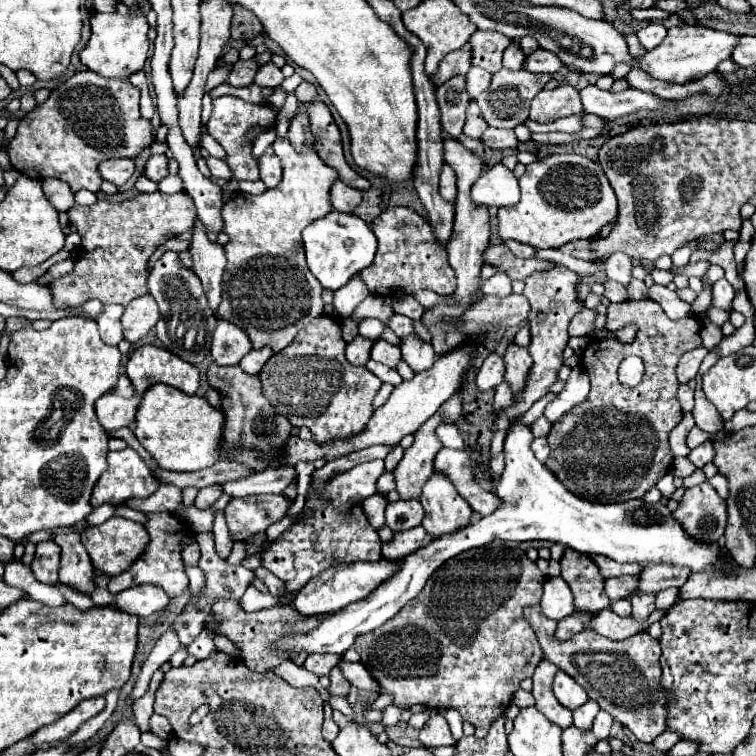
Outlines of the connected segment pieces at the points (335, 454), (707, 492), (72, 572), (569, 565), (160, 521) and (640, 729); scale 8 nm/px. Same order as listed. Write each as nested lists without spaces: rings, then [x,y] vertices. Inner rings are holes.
[[[472,344],[460,346],[458,350],[448,352],[444,358],[438,358],[430,370],[424,370],[422,374],[416,374],[412,380],[404,380],[400,386],[394,388],[394,392],[388,398],[388,402],[374,412],[372,420],[368,422],[368,426],[366,426],[366,430],[362,434],[358,434],[358,436],[354,436],[350,440],[332,442],[328,446],[326,444],[318,446],[312,440],[304,442],[298,436],[294,436],[294,438],[290,438],[290,442],[288,442],[286,450],[284,450],[284,458],[282,460],[288,466],[294,466],[300,460],[314,462],[318,458],[322,458],[322,460],[328,462],[328,460],[340,458],[344,454],[350,454],[350,452],[356,452],[356,450],[362,450],[362,448],[368,448],[368,446],[374,446],[374,444],[398,444],[406,434],[414,434],[458,390],[462,374],[466,370],[466,366],[468,366],[474,350],[476,348]]]
[[[702,482],[684,492],[674,510],[674,518],[678,518],[678,524],[684,526],[692,538],[718,542],[726,528],[726,502],[722,502],[708,482]]]
[[[56,528],[54,542],[62,548],[62,560],[60,560],[60,582],[84,592],[92,594],[96,588],[94,582],[94,566],[90,562],[90,556],[86,548],[80,542],[80,534],[72,528]]]
[[[566,550],[560,566],[562,578],[572,588],[574,606],[578,612],[588,612],[590,616],[596,616],[600,610],[610,606],[610,600],[604,594],[604,576],[586,554]]]
[[[158,512],[158,514],[146,514],[148,522],[144,524],[150,534],[150,544],[146,546],[144,554],[122,574],[112,576],[108,582],[108,590],[116,596],[118,592],[130,588],[130,584],[156,584],[164,588],[164,592],[174,598],[180,596],[188,588],[188,576],[184,572],[184,562],[180,560],[180,542],[188,532],[188,526],[180,522],[180,518],[172,512]]]
[[[538,604],[526,606],[524,616],[538,636],[544,658],[552,664],[556,662],[560,670],[578,680],[586,688],[588,698],[598,702],[600,710],[606,710],[614,720],[626,726],[640,742],[652,744],[658,734],[666,732],[666,696],[662,696],[660,686],[662,668],[658,664],[658,640],[650,638],[648,632],[640,632],[626,640],[608,640],[596,634],[594,630],[582,630],[574,638],[558,642],[554,638],[556,622],[546,618]]]

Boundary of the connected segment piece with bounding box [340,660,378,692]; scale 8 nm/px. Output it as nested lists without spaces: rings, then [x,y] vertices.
[[[340,662],[342,674],[348,678],[350,684],[354,684],[358,690],[368,690],[368,692],[378,692],[378,682],[374,682],[372,674],[360,664],[360,662]]]

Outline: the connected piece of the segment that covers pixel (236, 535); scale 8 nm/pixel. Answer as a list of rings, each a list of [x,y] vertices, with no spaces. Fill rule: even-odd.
[[[282,494],[232,498],[224,508],[232,540],[248,540],[252,534],[266,530],[270,524],[286,516],[290,504],[292,502],[282,498]]]

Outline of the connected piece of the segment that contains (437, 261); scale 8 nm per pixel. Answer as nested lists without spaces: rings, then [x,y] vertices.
[[[388,208],[372,222],[372,230],[378,240],[378,254],[374,262],[360,274],[372,294],[412,294],[416,290],[452,294],[456,290],[456,276],[448,264],[444,246],[434,236],[430,222],[416,214],[412,208]]]

